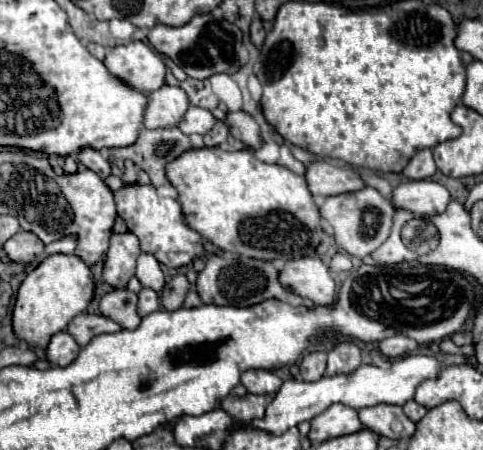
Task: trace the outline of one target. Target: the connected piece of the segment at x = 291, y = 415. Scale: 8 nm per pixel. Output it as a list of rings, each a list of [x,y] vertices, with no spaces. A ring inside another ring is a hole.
[[[403,356],[393,360],[389,368],[379,368],[373,364],[361,364],[355,372],[351,374],[337,374],[337,376],[323,376],[317,382],[303,382],[303,380],[287,380],[279,392],[275,394],[275,400],[267,406],[267,414],[263,420],[253,420],[255,428],[263,428],[273,434],[283,434],[287,428],[297,426],[303,420],[315,418],[319,412],[327,410],[331,404],[341,402],[351,408],[365,408],[365,406],[375,406],[375,404],[399,404],[403,406],[409,402],[417,390],[417,386],[423,380],[437,378],[439,372],[443,370],[443,364],[433,358],[433,356]]]

